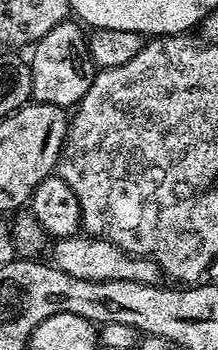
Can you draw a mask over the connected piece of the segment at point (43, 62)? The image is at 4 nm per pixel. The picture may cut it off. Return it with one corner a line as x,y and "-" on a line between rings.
70,18
56,24
43,39
32,45
29,69
31,70
32,99
39,104
53,104
57,108
72,109
91,90
95,65
89,49
86,29
76,19

